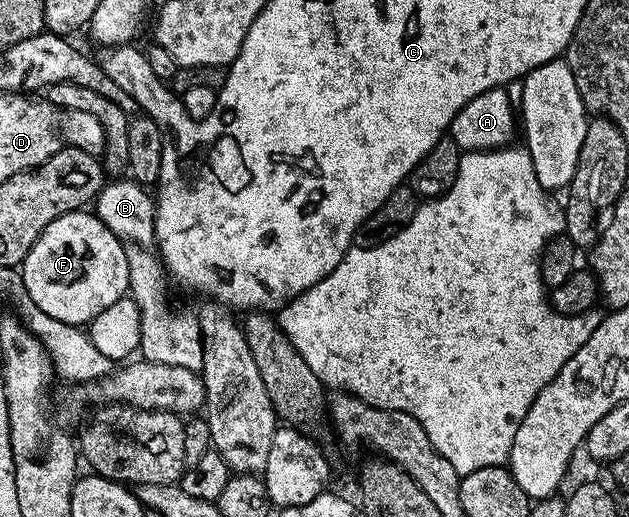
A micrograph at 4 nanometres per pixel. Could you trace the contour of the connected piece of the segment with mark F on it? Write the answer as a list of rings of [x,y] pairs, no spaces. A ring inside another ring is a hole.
[[[79,209],[68,213],[64,217],[56,217],[44,233],[32,245],[26,255],[26,260],[20,265],[22,284],[32,297],[34,304],[48,317],[56,317],[56,321],[64,321],[73,327],[88,325],[104,309],[125,296],[128,291],[128,257],[123,240],[117,239],[101,221],[97,214],[89,210]]]

